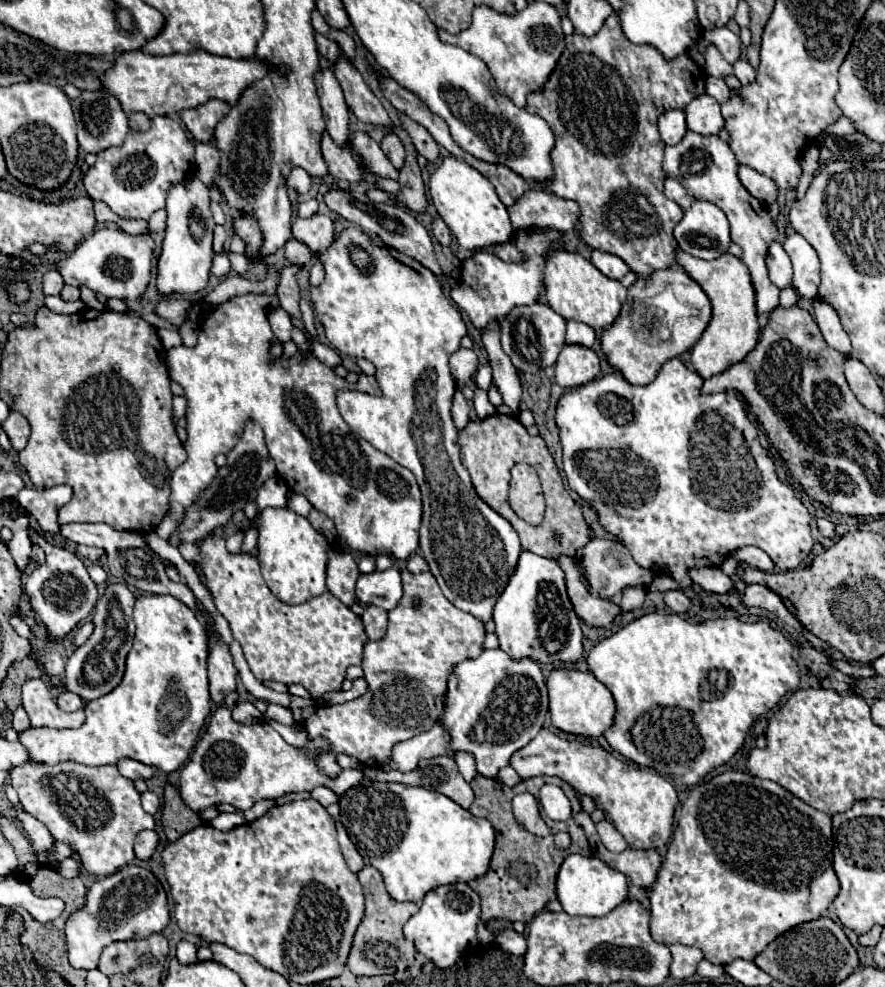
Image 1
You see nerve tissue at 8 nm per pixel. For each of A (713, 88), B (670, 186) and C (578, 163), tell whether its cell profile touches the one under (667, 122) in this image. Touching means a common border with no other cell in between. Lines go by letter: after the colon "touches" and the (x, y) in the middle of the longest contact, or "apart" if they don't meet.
A: apart
B: apart
C: touches (657, 122)

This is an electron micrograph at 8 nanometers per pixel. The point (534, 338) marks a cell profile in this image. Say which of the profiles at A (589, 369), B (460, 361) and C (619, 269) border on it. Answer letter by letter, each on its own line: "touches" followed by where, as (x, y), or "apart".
A: touches (559, 354)
B: apart
C: apart

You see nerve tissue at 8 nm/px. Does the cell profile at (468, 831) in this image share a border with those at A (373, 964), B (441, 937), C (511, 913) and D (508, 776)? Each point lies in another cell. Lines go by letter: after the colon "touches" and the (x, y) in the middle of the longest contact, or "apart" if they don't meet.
A: touches (385, 886)
B: touches (442, 885)
C: touches (494, 842)
D: apart

